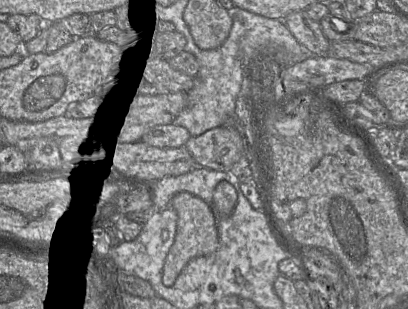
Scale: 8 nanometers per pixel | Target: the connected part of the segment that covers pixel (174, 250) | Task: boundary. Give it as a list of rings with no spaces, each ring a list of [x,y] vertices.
[[[181,192],[173,197],[172,206],[177,213],[177,227],[174,242],[166,256],[162,270],[162,283],[167,287],[174,284],[190,260],[211,255],[218,248],[216,218],[208,204],[190,193]]]

